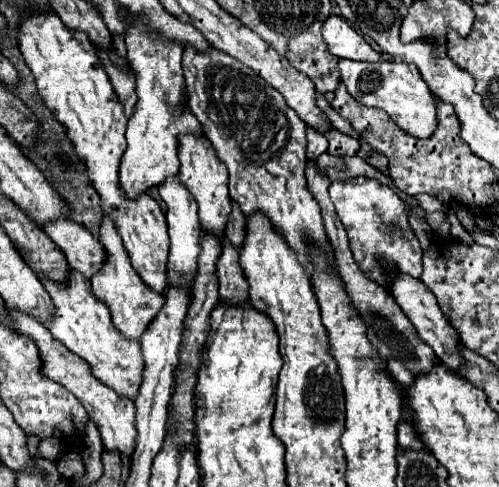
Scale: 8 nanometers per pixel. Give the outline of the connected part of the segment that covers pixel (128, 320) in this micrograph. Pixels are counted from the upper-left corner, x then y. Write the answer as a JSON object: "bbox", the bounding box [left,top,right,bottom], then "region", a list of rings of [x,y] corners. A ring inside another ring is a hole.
{"bbox":[90,218,164,340],"region":[[[104,218],[102,228],[100,228],[100,242],[104,244],[108,258],[104,262],[104,268],[90,280],[92,282],[92,292],[96,298],[100,298],[112,312],[112,322],[120,330],[120,334],[128,340],[142,340],[144,332],[148,330],[148,324],[156,318],[156,312],[164,306],[164,294],[154,292],[148,284],[142,282],[142,278],[134,272],[128,252],[122,246],[122,240],[114,228],[114,222],[110,218]]]}

